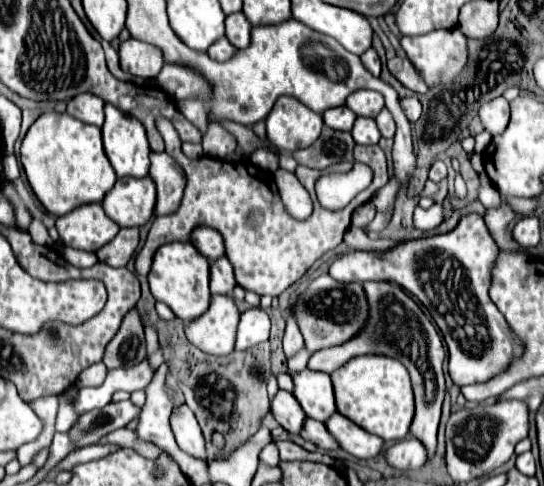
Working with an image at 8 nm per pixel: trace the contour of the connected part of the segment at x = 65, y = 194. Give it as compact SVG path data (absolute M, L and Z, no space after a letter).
M57 111L43 113L29 127L21 145L21 165L41 205L57 217L83 203L103 201L105 193L117 181L117 175L103 151L101 129Z

